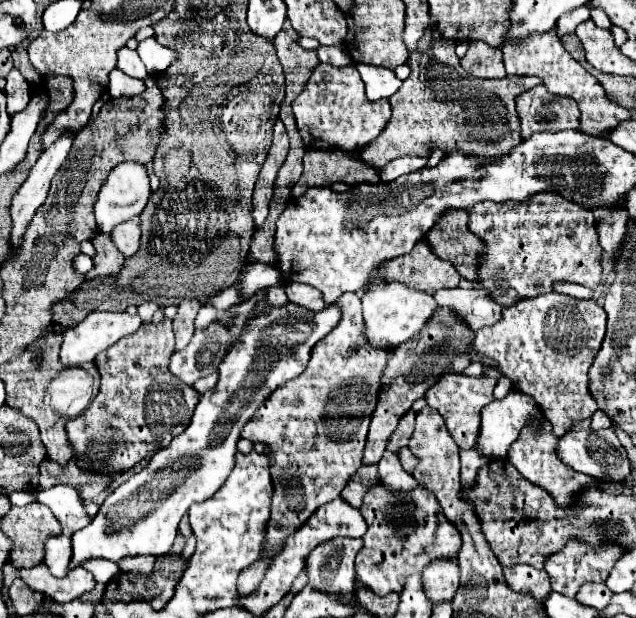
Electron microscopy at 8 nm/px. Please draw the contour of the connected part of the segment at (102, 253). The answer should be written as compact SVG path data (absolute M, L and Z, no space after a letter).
M99 233L99 235L93 239L93 245L95 245L95 249L97 249L97 255L93 257L95 267L93 267L93 271L87 273L87 279L117 275L117 273L123 269L125 257L123 257L121 251L113 245L111 237L105 237L103 233Z

